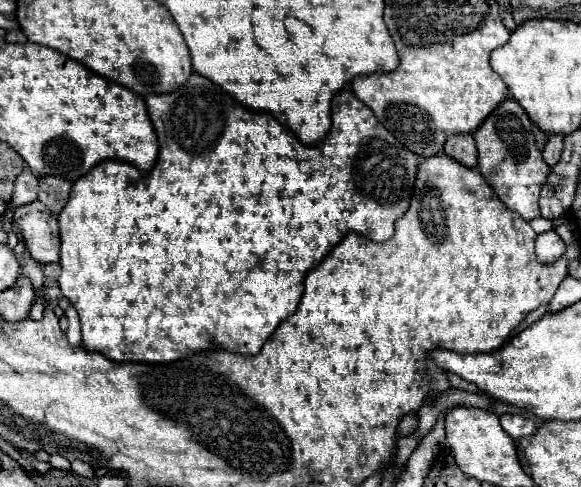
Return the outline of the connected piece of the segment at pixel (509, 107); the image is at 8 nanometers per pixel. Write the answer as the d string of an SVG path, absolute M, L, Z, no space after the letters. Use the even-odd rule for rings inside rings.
M505 98L495 112L491 112L483 124L473 132L479 162L477 168L485 176L485 180L493 186L495 194L503 204L515 212L519 212L527 222L539 218L539 192L549 176L549 164L545 164L541 150L537 148L533 122L521 104L513 98Z

